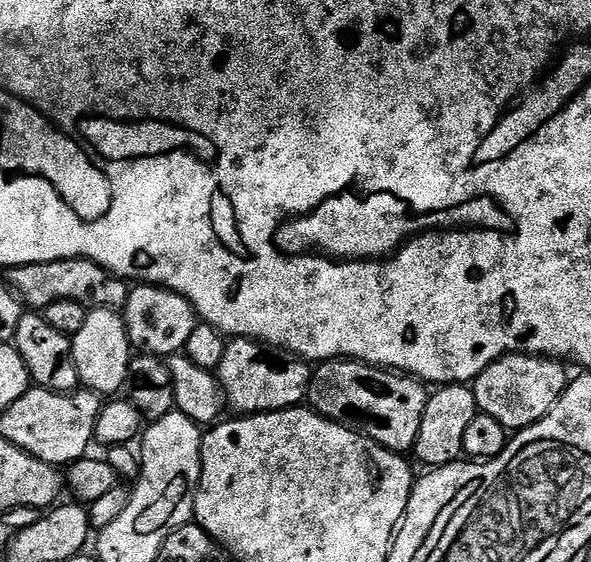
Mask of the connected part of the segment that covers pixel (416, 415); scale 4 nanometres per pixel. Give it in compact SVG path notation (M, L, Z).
M334 358L313 368L307 404L321 416L360 432L392 452L405 454L417 443L429 397L426 385L408 374L362 364L359 360Z

